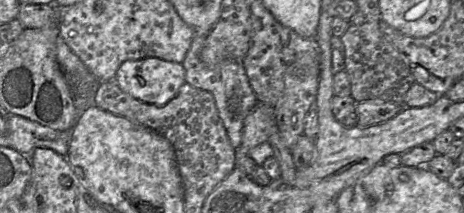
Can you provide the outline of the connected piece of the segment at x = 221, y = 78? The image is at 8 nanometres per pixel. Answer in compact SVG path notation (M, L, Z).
M194 34L190 48L182 65L185 69L185 82L193 87L209 91L215 100L220 119L226 129L231 145L236 149L242 142L244 119L258 103L249 79L246 75L243 61L225 59L214 68L209 68L200 59L200 51L207 35Z

